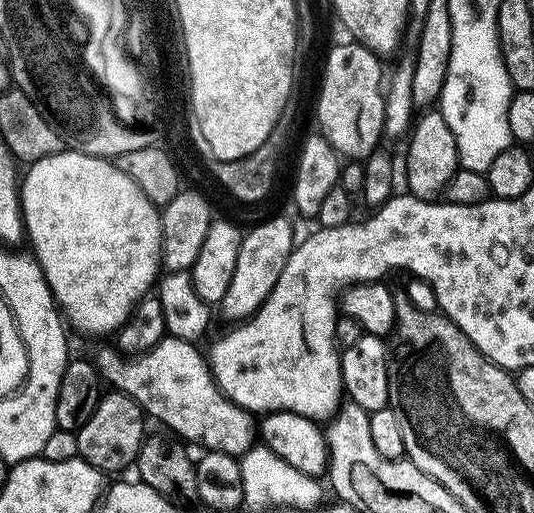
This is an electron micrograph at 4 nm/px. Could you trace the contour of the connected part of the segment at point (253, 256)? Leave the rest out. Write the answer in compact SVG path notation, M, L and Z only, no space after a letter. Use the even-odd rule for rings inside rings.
M269 219L246 230L241 240L239 261L235 261L235 277L231 277L231 285L227 285L227 293L223 293L219 304L222 317L244 321L260 309L271 289L275 289L275 281L279 281L279 273L283 273L294 246L293 227L285 219Z

